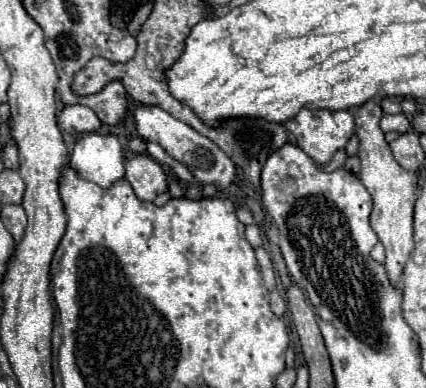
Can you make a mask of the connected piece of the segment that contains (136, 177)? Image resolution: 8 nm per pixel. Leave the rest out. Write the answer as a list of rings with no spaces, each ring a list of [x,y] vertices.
[[[146,154],[126,160],[124,178],[132,184],[136,196],[140,200],[152,202],[158,194],[168,190],[168,182],[166,182],[166,174],[164,174],[162,166]]]

